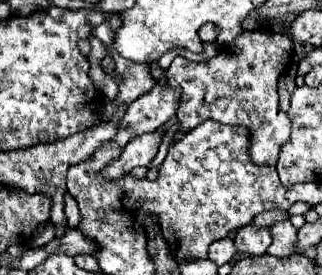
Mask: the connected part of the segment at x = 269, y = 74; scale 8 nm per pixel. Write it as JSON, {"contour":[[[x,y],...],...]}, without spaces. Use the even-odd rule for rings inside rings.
{"contour":[[[242,32],[232,44],[220,50],[208,62],[192,62],[192,60],[174,60],[166,70],[166,80],[172,88],[180,88],[180,104],[176,110],[178,122],[184,132],[196,128],[204,120],[216,120],[220,124],[244,126],[250,130],[250,156],[260,166],[274,166],[280,154],[282,144],[290,138],[290,118],[279,108],[278,78],[290,67],[292,61],[292,40],[284,34],[268,34],[268,32]]]}

